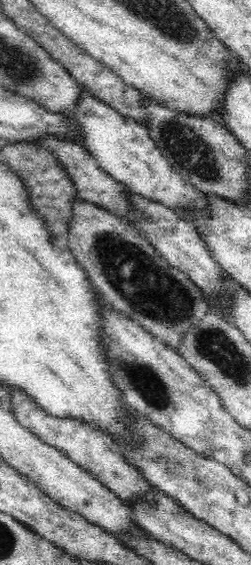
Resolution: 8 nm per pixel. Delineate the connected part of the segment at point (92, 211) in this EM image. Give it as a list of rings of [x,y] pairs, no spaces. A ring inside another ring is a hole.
[[[74,197],[70,201],[68,249],[85,270],[92,286],[103,301],[116,311],[129,315],[154,337],[171,348],[178,347],[190,323],[211,313],[200,287],[184,272],[162,258],[146,238],[126,226],[122,218],[99,208],[96,204]]]

